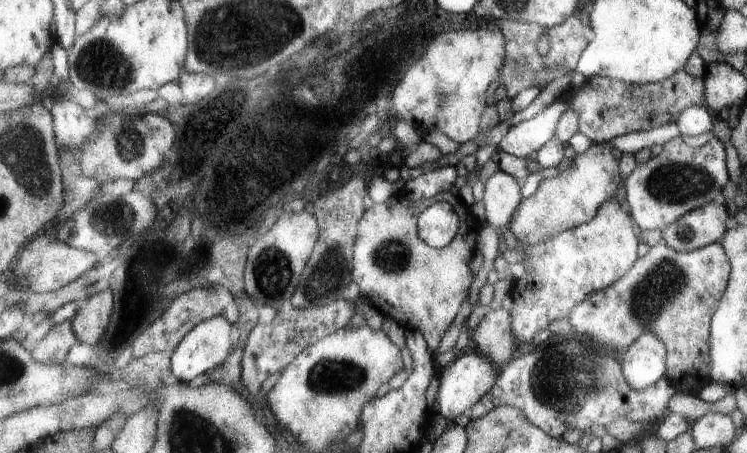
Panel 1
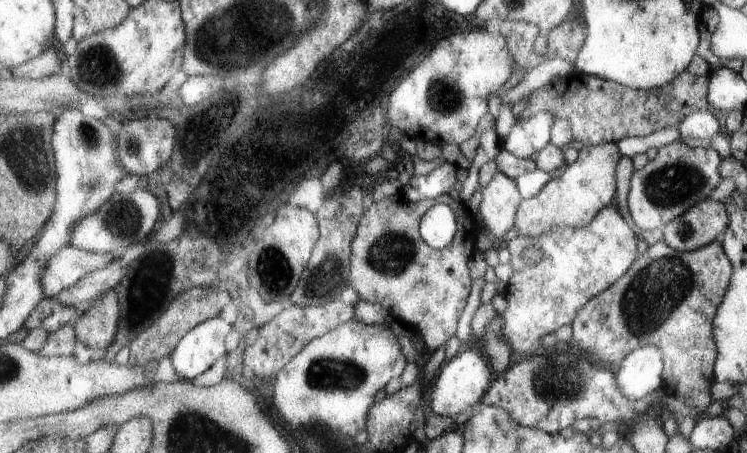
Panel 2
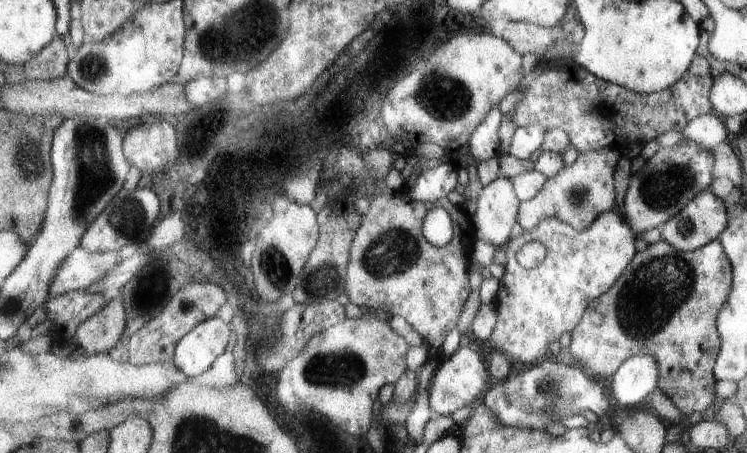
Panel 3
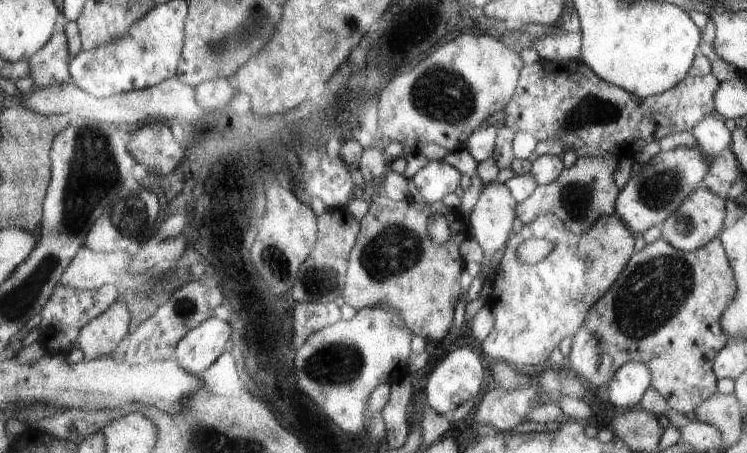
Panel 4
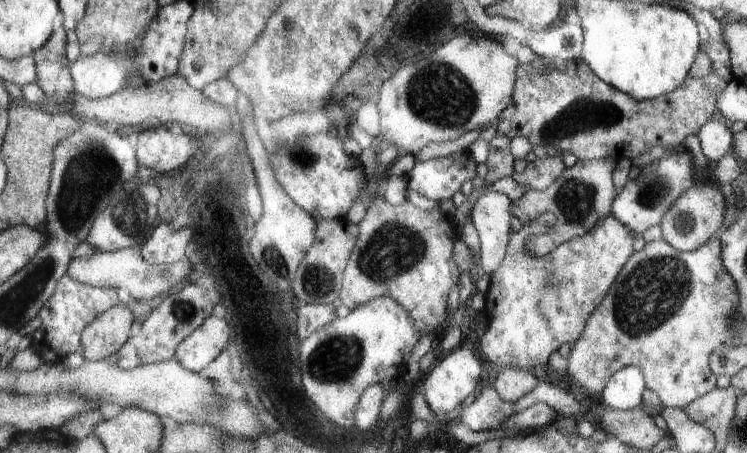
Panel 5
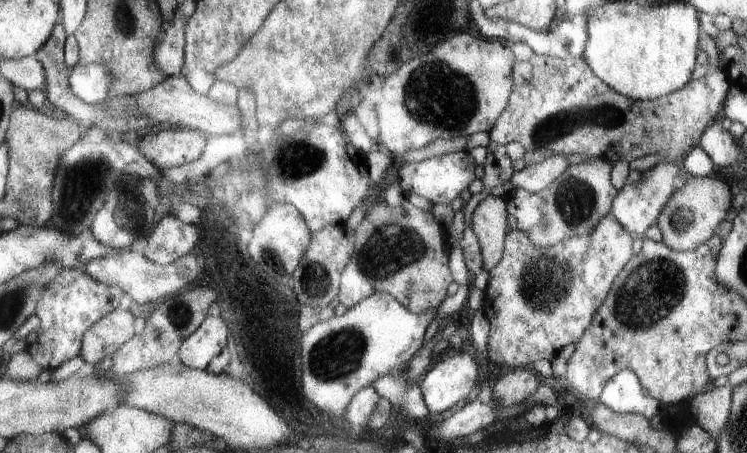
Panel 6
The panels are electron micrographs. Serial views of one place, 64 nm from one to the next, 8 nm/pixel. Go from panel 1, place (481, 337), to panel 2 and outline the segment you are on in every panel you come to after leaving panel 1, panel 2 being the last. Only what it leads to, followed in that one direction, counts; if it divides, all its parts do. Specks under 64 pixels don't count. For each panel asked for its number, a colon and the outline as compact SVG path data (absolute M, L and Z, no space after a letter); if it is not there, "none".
2: M497 318L491 328L487 330L485 338L483 338L483 346L485 346L485 352L489 356L489 362L493 362L493 372L495 376L503 376L507 374L507 370L511 370L511 366L517 362L511 346L499 336L501 334L501 318Z

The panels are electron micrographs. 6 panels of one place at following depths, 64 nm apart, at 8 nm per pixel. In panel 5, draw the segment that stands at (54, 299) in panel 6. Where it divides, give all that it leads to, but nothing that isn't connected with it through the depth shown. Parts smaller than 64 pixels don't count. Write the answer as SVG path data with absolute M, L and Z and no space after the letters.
M69 272L57 284L55 294L45 302L41 310L43 326L37 332L37 340L33 342L37 354L43 358L43 364L59 364L67 360L71 354L77 354L83 348L85 330L101 318L101 314L119 306L119 290L117 288L95 288L85 282L79 282Z

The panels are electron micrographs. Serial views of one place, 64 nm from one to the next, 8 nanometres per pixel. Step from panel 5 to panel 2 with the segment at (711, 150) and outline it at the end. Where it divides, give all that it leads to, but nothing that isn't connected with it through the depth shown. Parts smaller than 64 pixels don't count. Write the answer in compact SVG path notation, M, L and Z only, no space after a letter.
M699 110L695 114L689 114L679 124L677 132L681 134L681 140L713 140L725 134L723 120L713 110Z

